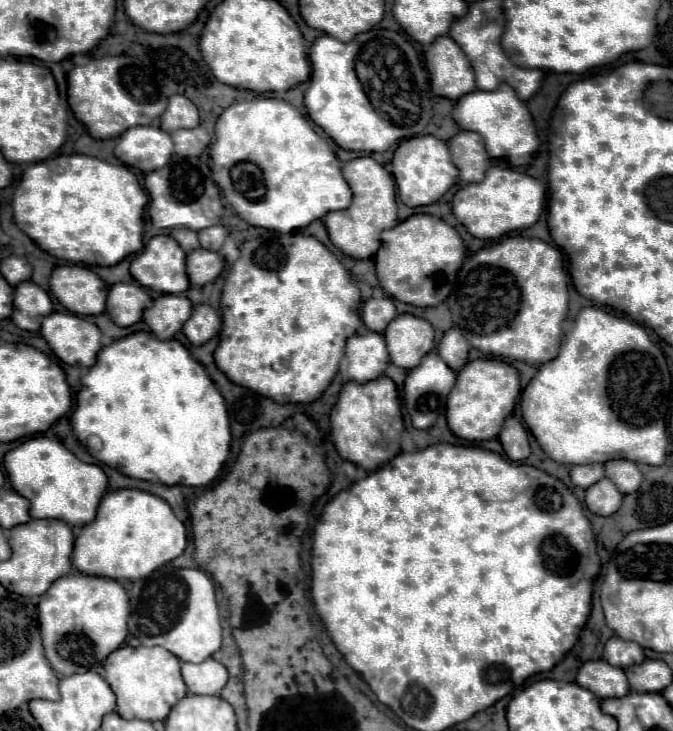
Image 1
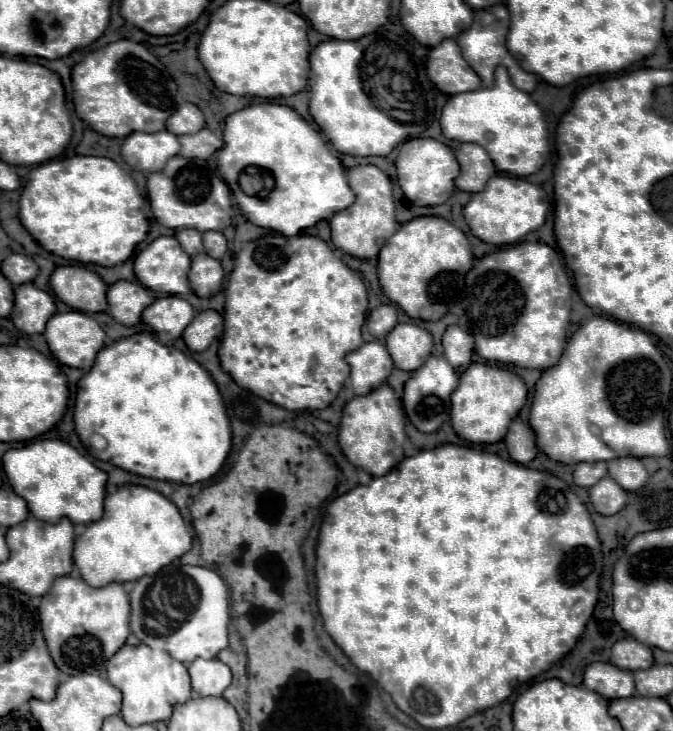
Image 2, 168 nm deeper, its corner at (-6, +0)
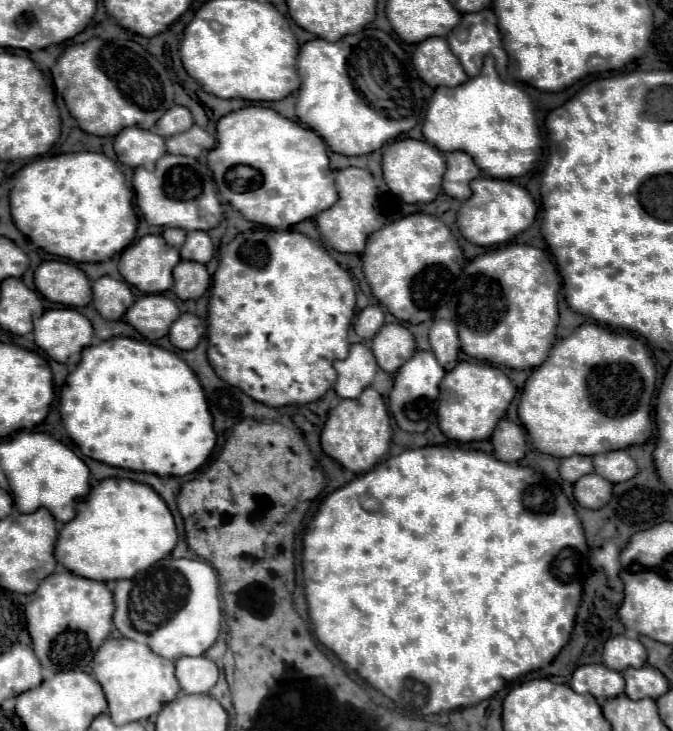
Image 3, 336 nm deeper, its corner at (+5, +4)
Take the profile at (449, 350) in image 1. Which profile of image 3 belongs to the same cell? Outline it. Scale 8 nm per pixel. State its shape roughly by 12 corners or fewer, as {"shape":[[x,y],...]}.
{"shape":[[438,319],[430,345],[438,363],[450,371],[458,363],[456,325]]}

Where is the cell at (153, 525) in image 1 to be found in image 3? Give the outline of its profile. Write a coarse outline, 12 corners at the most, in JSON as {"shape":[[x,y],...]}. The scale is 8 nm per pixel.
{"shape":[[102,479],[76,501],[54,557],[106,583],[177,541],[150,485]]}

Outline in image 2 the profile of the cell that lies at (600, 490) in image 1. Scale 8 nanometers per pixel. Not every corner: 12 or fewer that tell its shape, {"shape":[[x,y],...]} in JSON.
{"shape":[[603,477],[589,489],[597,513],[615,515],[625,507],[627,491]]}

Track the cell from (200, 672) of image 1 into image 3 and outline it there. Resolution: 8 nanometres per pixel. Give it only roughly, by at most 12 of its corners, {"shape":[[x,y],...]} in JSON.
{"shape":[[180,657],[176,677],[186,693],[208,693],[218,667],[208,657]]}

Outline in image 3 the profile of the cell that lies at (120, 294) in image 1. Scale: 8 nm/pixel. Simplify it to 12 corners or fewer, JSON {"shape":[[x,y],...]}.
{"shape":[[126,281],[92,283],[94,307],[104,319],[122,319],[134,301]]}

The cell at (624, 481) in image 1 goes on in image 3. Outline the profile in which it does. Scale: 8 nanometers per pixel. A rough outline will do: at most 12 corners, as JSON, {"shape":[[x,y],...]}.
{"shape":[[624,449],[594,455],[594,471],[610,483],[636,475]]}

